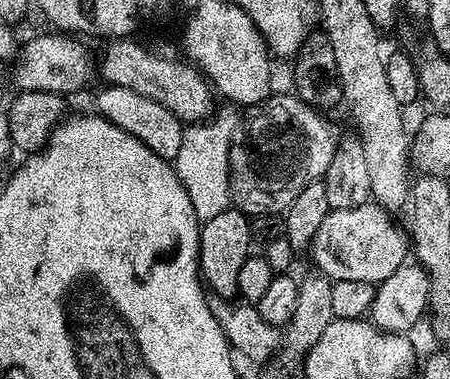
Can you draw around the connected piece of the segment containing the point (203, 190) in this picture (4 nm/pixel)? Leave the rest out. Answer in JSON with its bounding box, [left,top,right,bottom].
[174,111,238,222]

